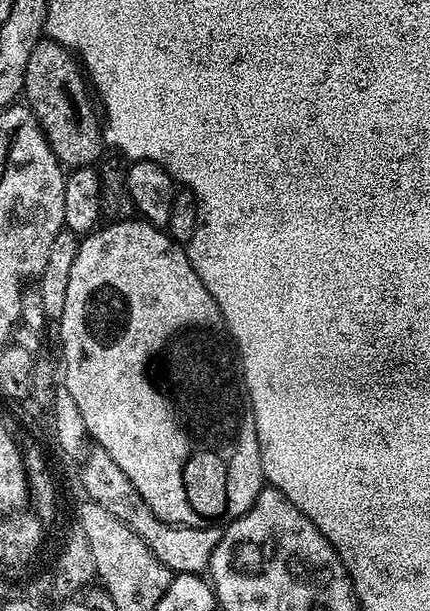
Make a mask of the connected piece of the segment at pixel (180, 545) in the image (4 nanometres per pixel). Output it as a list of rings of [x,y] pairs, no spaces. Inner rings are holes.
[[[91,447],[81,464],[82,488],[86,491],[85,495],[100,506],[104,506],[104,510],[116,514],[116,518],[120,518],[124,526],[132,529],[156,554],[156,558],[160,558],[160,562],[164,562],[164,566],[170,568],[171,573],[197,572],[202,574],[209,569],[212,550],[218,544],[220,535],[217,527],[189,528],[186,524],[169,524],[156,514],[152,514],[148,502],[140,498],[140,490],[136,490],[136,486],[128,482],[128,474],[124,474],[124,470],[120,470],[120,466],[116,466],[116,462],[112,462],[112,457],[102,448]]]

